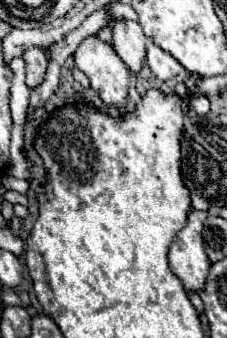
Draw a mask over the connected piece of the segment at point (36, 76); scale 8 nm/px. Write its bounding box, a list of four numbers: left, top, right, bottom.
[22,46,48,88]

